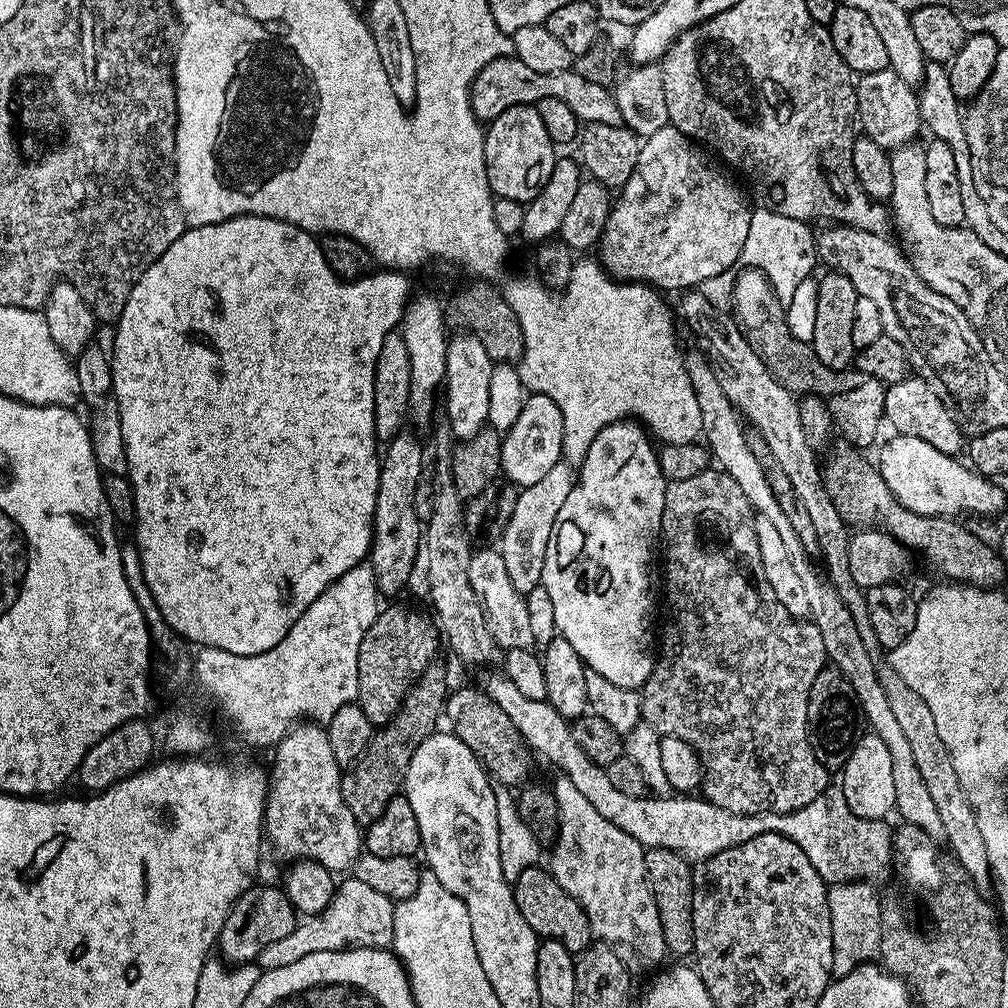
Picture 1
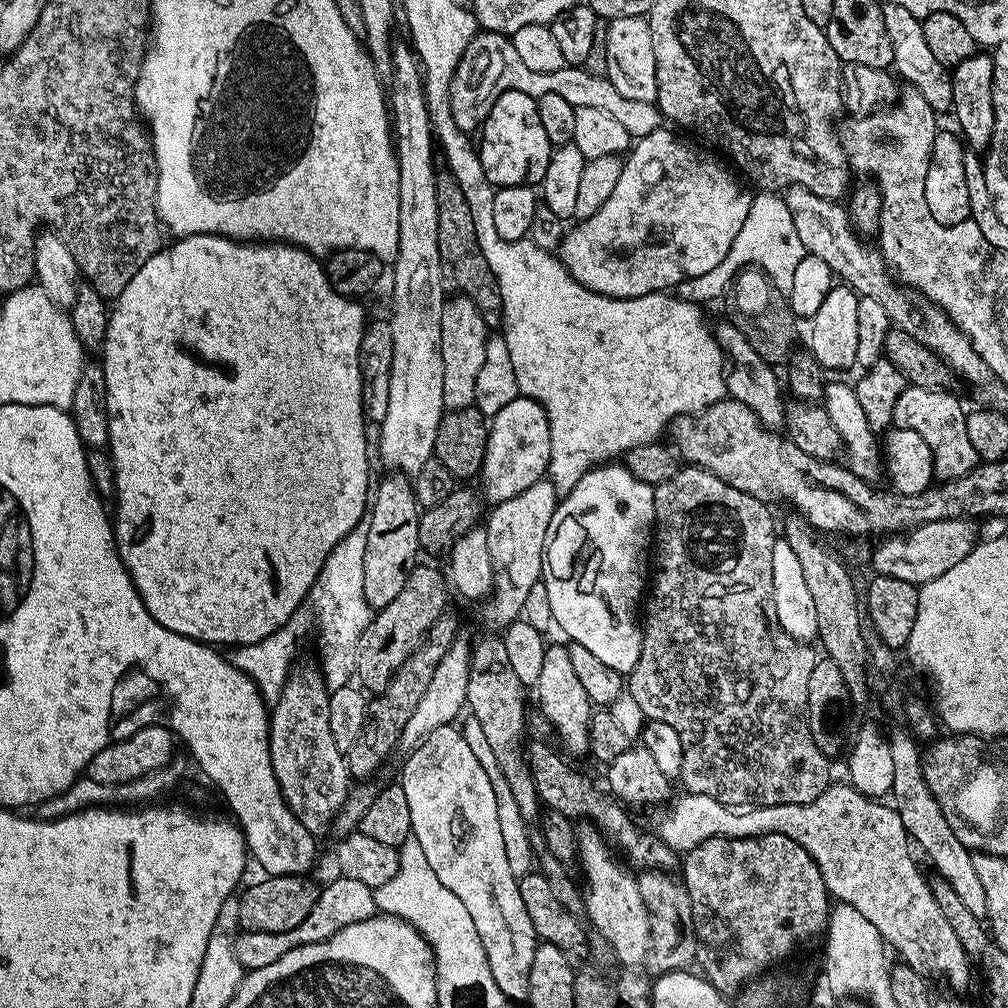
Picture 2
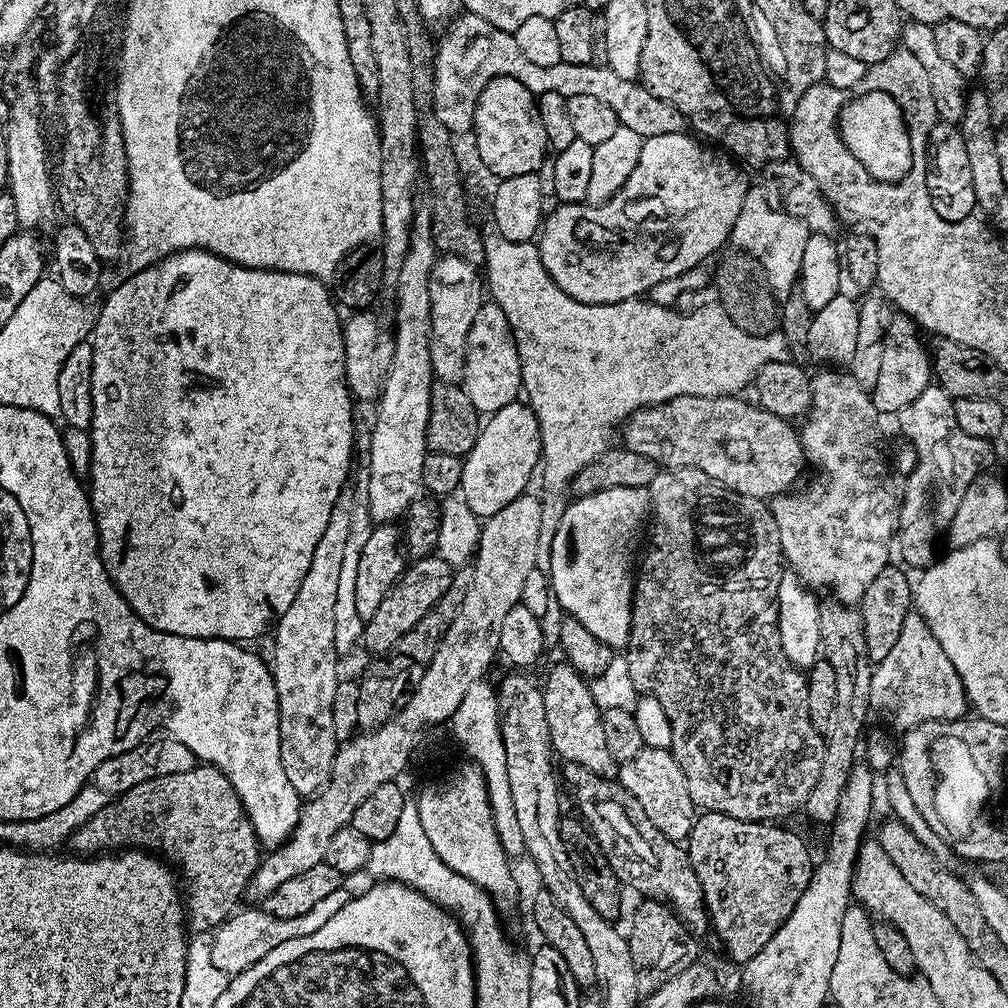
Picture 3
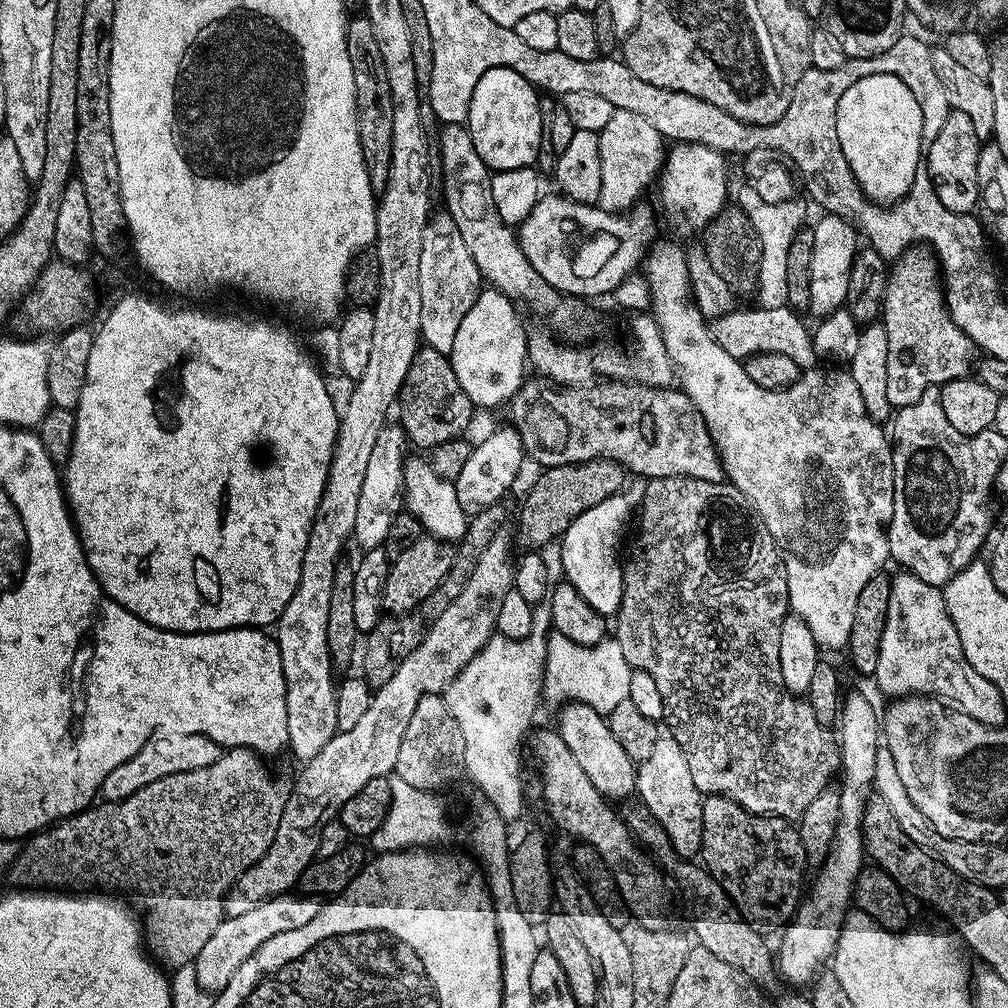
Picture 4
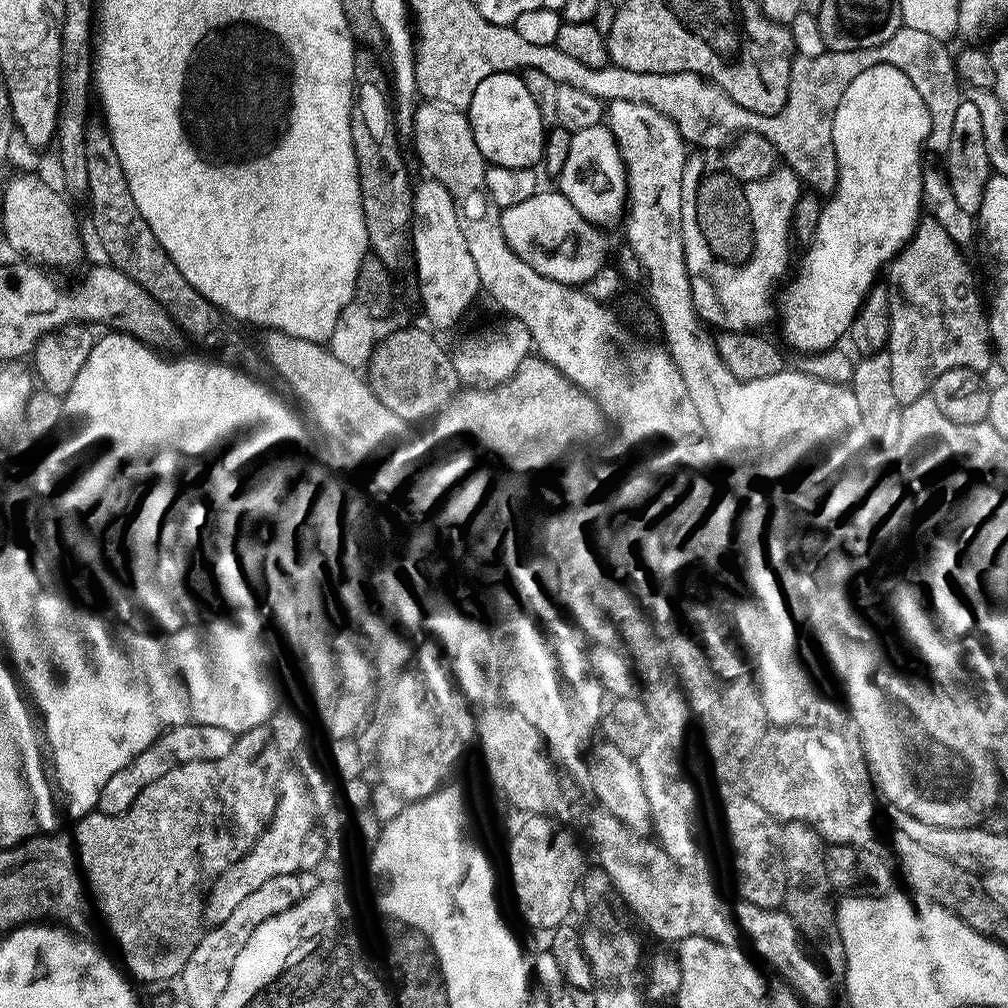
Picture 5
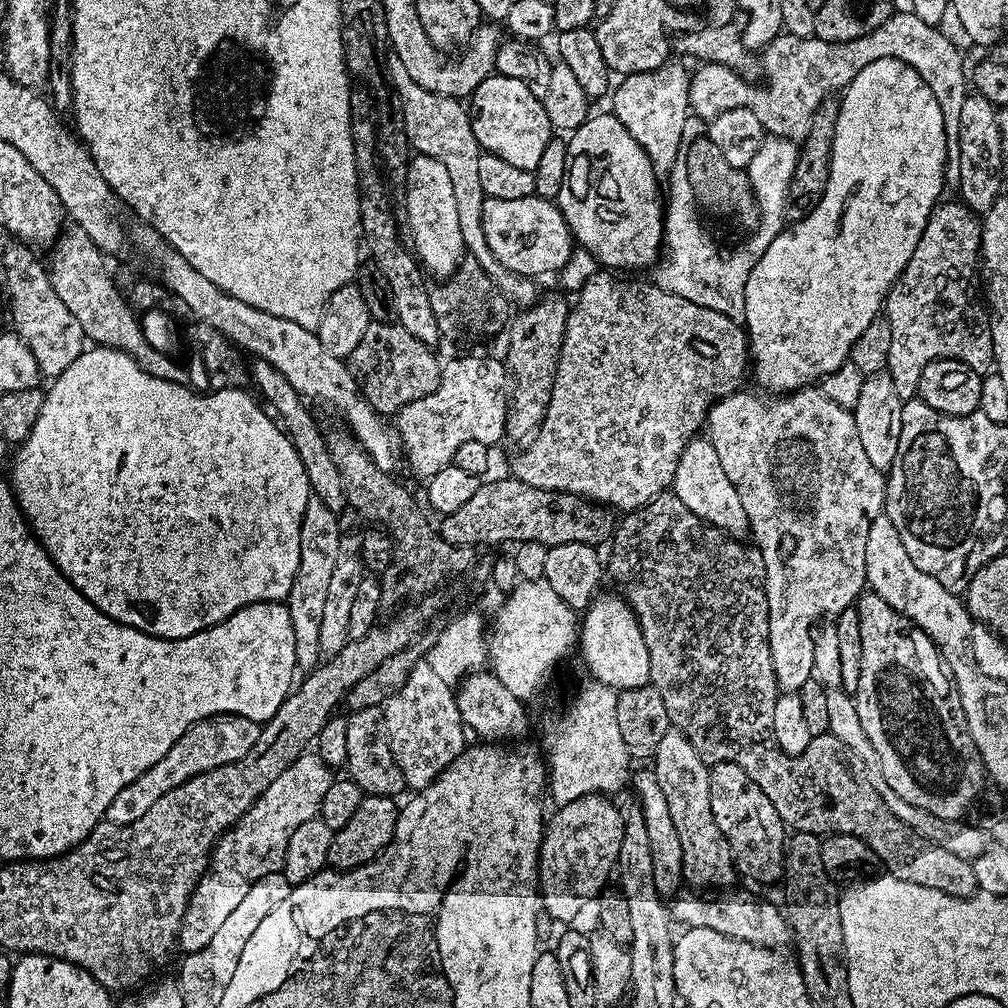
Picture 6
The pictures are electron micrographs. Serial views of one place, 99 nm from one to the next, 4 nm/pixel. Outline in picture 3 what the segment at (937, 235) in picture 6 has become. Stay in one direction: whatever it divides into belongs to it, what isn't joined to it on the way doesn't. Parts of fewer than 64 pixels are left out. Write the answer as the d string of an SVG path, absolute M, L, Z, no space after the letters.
M905 314L893 315L886 330L878 382L870 390L877 412L899 414L903 408L910 406L910 402L914 402L914 398L918 398L918 394L922 394L922 390L933 383L932 357L929 345L924 345L923 338L925 339L915 320Z

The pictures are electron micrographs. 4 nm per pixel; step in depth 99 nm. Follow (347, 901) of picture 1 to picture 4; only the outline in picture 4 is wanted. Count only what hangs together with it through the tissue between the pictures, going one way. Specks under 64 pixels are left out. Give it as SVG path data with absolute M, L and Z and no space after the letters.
M285 894L263 900L247 914L227 917L220 923L218 930L214 930L214 935L206 941L206 946L202 946L202 950L196 955L194 967L198 986L202 986L209 994L219 994L230 982L234 970L238 970L238 966L242 966L242 962L250 958L250 954L254 954L258 946L262 946L262 942L270 942L270 938L274 938L274 934L279 932L298 930L298 926L314 922L314 914L318 914L321 907L321 901L317 897Z

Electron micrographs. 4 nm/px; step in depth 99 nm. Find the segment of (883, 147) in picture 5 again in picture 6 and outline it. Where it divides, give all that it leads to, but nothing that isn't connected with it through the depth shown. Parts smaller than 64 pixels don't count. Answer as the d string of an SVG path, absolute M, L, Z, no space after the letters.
M882 58L878 62L870 62L866 70L862 70L856 76L851 77L847 88L843 89L839 97L840 113L836 123L836 133L832 143L832 161L828 171L826 182L826 194L822 194L822 202L814 206L804 215L803 220L797 220L791 226L785 227L766 246L763 254L750 272L746 281L745 312L742 323L748 333L748 350L750 353L750 372L761 384L761 389L772 394L787 394L815 385L823 381L829 372L838 370L838 366L849 363L854 342L858 342L858 334L870 326L881 315L884 299L888 297L888 291L894 286L896 279L906 270L906 262L910 262L910 254L918 247L922 238L922 230L926 230L926 222L937 204L941 203L940 191L945 191L944 167L947 165L947 140L946 129L943 125L941 107L934 96L934 90L919 77L916 70L906 62L894 58Z

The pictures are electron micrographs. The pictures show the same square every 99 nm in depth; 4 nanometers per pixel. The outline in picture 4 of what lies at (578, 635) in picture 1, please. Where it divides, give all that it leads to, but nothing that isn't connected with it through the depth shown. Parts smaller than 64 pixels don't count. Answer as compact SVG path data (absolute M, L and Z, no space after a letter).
M625 487L618 496L606 498L606 502L598 502L598 506L590 506L586 514L580 514L564 531L559 541L560 564L564 567L563 579L572 584L598 615L605 618L615 617L622 602L622 586L624 570L622 556L620 560L620 539L628 528L628 519L633 519L644 499L643 487Z

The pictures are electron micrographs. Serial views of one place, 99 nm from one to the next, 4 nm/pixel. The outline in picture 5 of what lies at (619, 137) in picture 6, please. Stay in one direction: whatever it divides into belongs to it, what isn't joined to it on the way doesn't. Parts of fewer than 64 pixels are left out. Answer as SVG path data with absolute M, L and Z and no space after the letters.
M607 123L586 126L586 130L572 133L570 154L566 157L566 166L562 166L558 183L559 192L567 198L570 206L574 206L574 210L591 224L605 226L625 215L628 178L624 174L618 142Z

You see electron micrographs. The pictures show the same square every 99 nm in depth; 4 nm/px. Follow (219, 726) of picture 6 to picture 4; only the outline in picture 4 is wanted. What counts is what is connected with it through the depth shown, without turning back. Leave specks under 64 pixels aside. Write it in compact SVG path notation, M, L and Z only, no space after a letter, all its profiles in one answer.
M156 732L142 746L142 750L134 754L134 758L122 762L122 766L106 774L106 782L102 782L99 795L108 802L125 800L130 798L130 794L142 790L142 786L158 782L158 778L166 778L170 774L182 774L186 770L202 770L206 766L214 766L214 762L218 762L221 754L220 744L214 742L208 735Z

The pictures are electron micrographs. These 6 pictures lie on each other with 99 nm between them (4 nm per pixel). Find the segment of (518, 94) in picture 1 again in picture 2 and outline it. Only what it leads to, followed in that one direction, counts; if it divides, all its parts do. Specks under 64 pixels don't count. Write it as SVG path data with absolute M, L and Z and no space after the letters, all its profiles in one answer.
M481 31L469 42L450 86L450 110L454 114L458 130L475 133L475 128L477 131L490 114L496 99L508 90L522 90L522 94L535 97L542 94L562 94L562 98L566 98L566 102L577 109L594 106L598 110L606 110L606 114L614 114L614 118L618 118L618 122L626 126L633 138L645 136L662 127L660 109L655 104L622 98L622 94L618 94L618 90L614 90L614 86L605 77L590 74L582 66L565 66L550 74L538 74L538 70L529 70L522 63L522 58L518 58L511 39L505 33Z

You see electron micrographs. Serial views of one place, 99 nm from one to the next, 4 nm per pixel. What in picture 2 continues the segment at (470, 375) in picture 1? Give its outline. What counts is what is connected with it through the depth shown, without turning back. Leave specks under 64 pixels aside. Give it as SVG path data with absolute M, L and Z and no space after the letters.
M449 295L442 310L442 398L445 409L471 408L475 405L478 374L486 362L489 322L471 298Z

